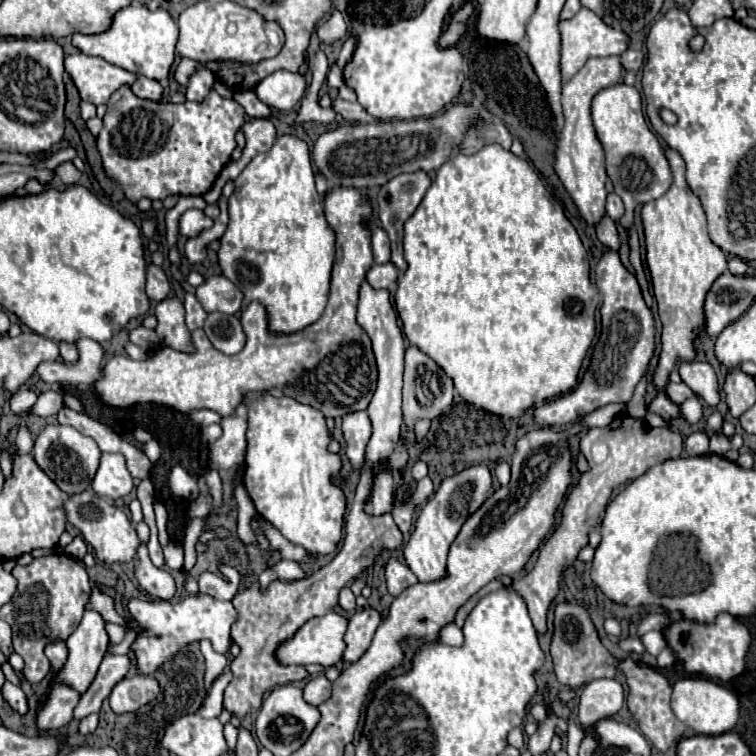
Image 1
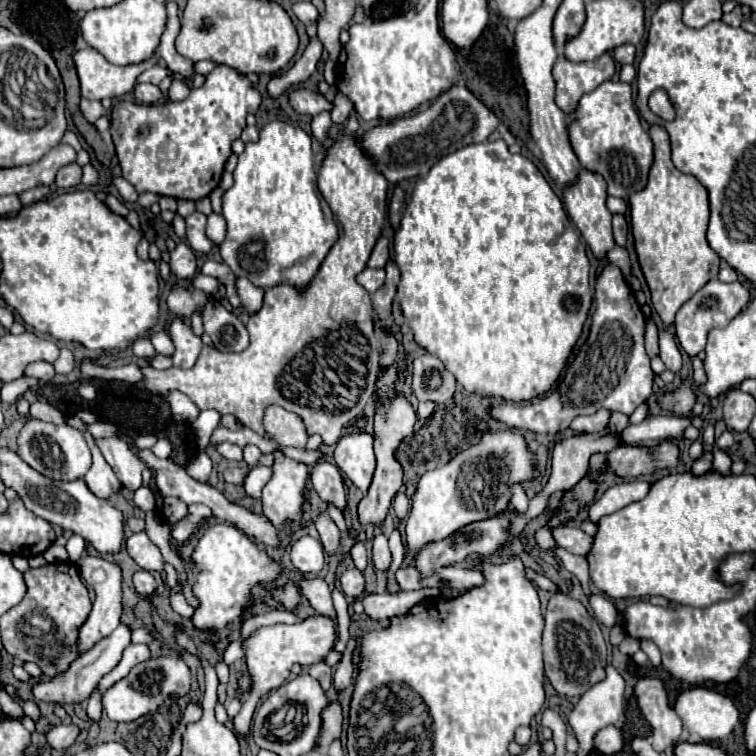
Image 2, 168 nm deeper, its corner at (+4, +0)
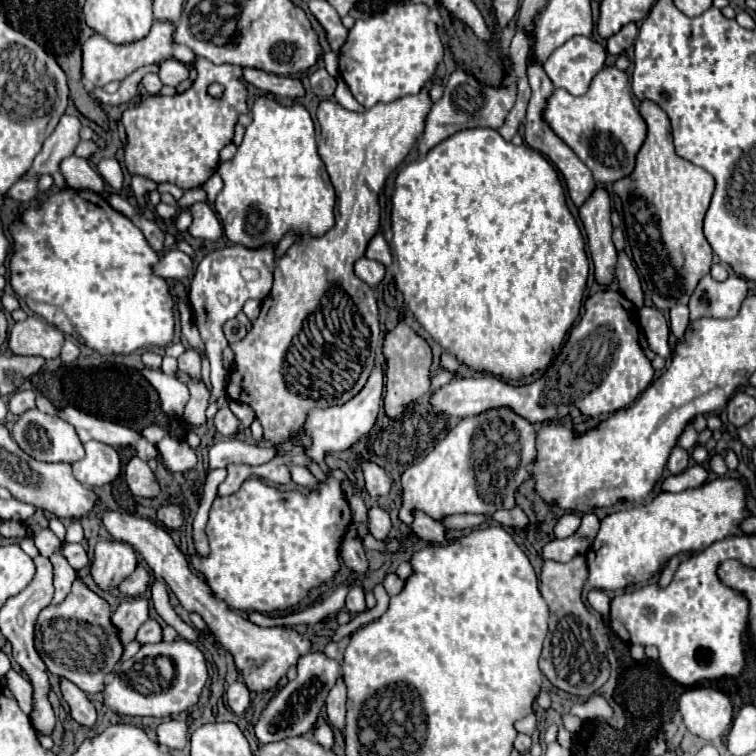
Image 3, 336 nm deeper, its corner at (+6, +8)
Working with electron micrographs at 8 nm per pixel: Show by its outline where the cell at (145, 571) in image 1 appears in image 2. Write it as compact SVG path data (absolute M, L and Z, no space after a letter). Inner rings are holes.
M138 570L136 574L134 574L134 590L136 590L136 594L140 594L142 598L146 598L146 596L150 596L150 594L154 594L156 592L156 578L148 572L148 570Z

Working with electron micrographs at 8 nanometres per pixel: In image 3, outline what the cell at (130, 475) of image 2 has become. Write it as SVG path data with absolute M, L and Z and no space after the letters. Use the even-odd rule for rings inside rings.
M136 456L128 462L126 484L132 490L132 494L142 496L142 498L154 498L160 492L152 470L148 468L148 464L144 460L140 460Z

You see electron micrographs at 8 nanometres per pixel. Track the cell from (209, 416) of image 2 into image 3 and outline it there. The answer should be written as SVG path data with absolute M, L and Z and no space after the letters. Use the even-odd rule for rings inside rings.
M228 246L210 252L196 268L194 280L190 284L190 306L196 316L196 324L200 330L200 336L204 340L208 358L210 358L210 404L214 404L220 396L226 392L226 382L228 382L228 370L222 366L222 350L228 346L222 324L230 318L234 318L246 300L256 298L262 300L270 294L272 288L272 270L274 270L274 248L260 248L260 250L248 250L244 246Z

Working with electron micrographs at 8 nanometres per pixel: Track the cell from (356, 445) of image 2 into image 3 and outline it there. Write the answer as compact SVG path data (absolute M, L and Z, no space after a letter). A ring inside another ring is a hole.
M360 456L358 462L360 462L360 470L364 474L366 492L370 496L374 496L374 498L382 496L382 494L388 494L390 492L390 478L386 476L386 472L378 464L374 464L372 460L368 460L368 458Z

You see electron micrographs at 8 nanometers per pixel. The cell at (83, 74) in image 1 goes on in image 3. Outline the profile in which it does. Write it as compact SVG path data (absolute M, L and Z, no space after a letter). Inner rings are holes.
M154 22L150 34L138 42L132 44L124 44L124 46L116 46L110 44L106 38L102 38L100 34L92 34L90 38L81 45L82 50L82 78L84 84L88 86L106 86L112 80L124 80L128 74L132 74L136 68L146 66L146 64L160 64L166 58L176 58L180 62L184 62L186 66L194 64L196 54L180 44L172 42L172 32L174 26L168 22Z

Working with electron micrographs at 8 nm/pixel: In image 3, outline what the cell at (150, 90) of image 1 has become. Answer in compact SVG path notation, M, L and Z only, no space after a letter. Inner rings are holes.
M146 74L144 80L142 80L142 86L144 86L150 94L158 94L160 88L162 88L162 82L160 82L160 78L158 78L156 74Z

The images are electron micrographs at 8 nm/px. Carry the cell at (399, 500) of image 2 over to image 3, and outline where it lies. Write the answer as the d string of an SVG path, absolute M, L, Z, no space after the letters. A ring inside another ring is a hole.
M388 574L388 576L384 578L382 584L384 584L388 596L396 596L396 594L400 594L400 590L404 588L406 582L404 582L400 576L396 576L396 574Z

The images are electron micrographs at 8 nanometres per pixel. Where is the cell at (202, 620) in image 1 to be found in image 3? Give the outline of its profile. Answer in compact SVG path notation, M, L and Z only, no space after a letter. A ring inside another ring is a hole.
M250 478L236 494L216 496L206 524L210 554L194 554L190 556L190 564L204 576L212 594L226 602L230 610L264 614L274 610L286 610L298 604L312 588L320 586L322 582L328 582L336 574L340 558L340 540L344 538L344 532L350 522L352 514L338 480L328 478L326 484L320 484L320 492L310 492L304 496L296 490L282 494L266 482Z

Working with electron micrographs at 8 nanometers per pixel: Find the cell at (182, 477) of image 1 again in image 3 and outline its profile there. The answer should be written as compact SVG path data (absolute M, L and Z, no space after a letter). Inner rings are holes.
M72 406L60 410L60 418L64 418L66 422L70 422L76 428L82 442L98 440L98 442L104 442L104 444L116 446L116 448L132 446L136 450L136 456L142 458L144 462L156 460L156 462L164 464L164 460L158 454L158 448L154 444L150 444L140 432L136 432L132 428L126 428L122 424L84 414Z

